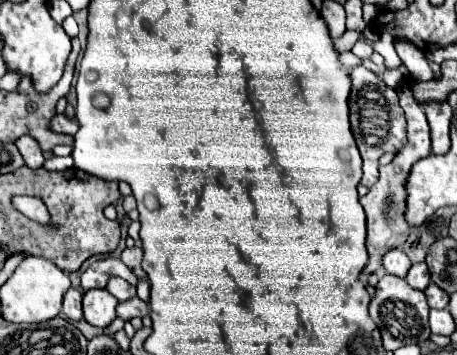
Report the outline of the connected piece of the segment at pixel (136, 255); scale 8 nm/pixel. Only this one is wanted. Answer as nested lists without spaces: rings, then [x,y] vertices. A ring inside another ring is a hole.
[[[140,247],[124,249],[124,251],[122,251],[122,261],[124,261],[126,267],[130,267],[130,269],[134,271],[134,275],[136,275],[138,279],[146,279],[144,269],[140,267],[140,263],[142,263],[142,249],[140,249]]]

